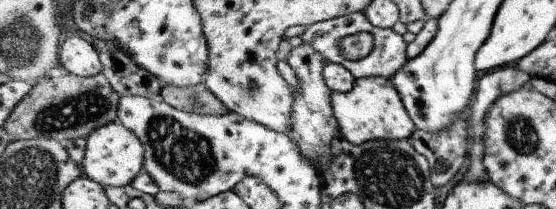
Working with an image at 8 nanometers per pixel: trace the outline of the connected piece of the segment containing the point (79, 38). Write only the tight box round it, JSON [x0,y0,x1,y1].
[58,34,103,77]

